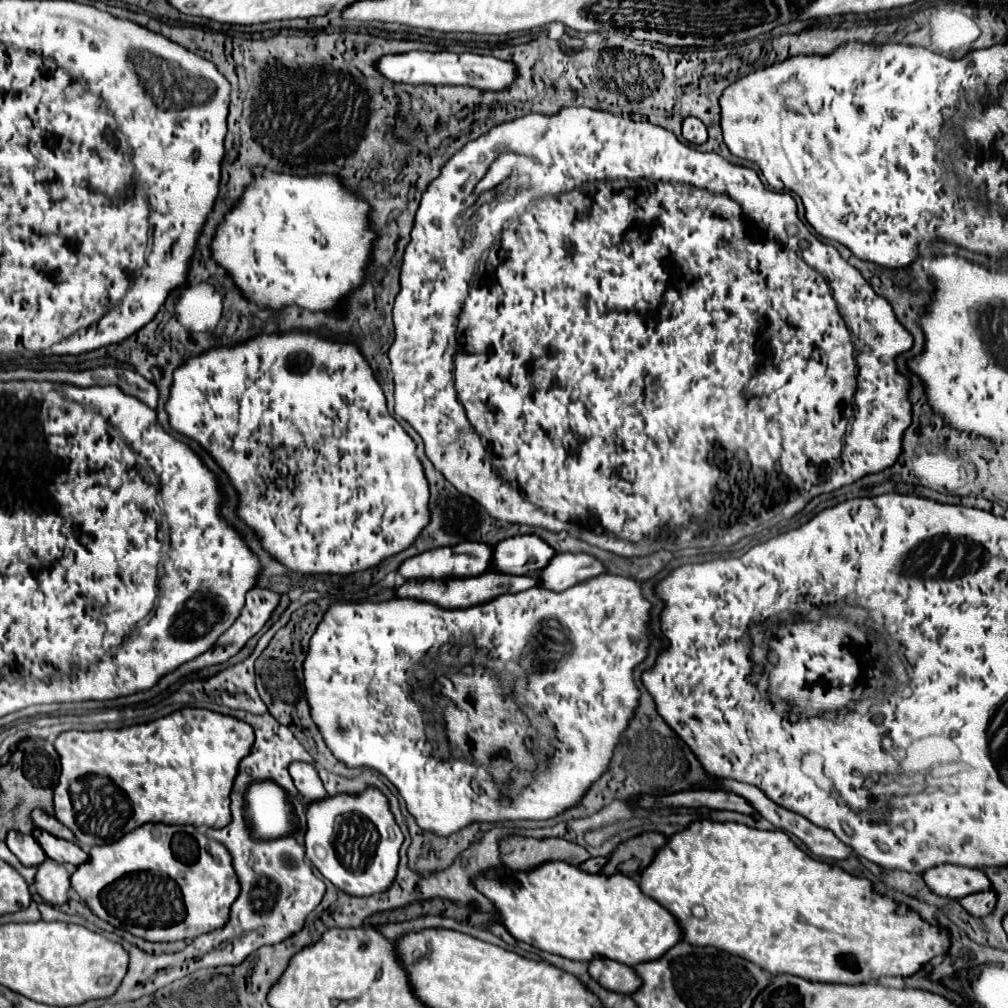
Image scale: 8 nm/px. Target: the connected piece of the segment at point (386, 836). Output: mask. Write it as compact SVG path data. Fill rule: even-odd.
M291 764L289 774L307 806L307 858L317 870L333 882L339 890L353 896L373 896L385 892L395 876L399 864L399 848L403 844L401 828L389 810L387 798L377 788L367 788L363 794L341 794L327 798L327 790L311 764Z

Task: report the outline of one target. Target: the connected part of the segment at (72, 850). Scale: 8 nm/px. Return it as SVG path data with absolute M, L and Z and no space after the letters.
M41 832L37 842L41 844L41 848L45 850L45 854L55 860L55 862L67 862L67 864L83 864L89 860L89 856L75 844L75 842L67 842L67 840L61 840L61 838L55 838L51 836L49 832Z

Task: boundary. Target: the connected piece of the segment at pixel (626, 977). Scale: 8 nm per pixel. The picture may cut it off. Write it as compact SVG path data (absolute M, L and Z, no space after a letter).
M597 958L589 964L589 974L593 980L597 980L603 988L609 988L619 994L633 994L641 988L641 978L637 972L621 962Z

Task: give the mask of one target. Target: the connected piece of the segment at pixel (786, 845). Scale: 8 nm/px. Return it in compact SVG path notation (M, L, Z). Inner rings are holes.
M711 820L693 822L689 828L685 828L683 832L677 832L675 836L669 838L669 848L665 848L665 852L661 852L661 856L657 856L657 860L653 860L653 864L649 864L649 868L645 868L645 872L641 874L639 886L647 896L651 896L661 906L669 908L669 912L673 912L673 916L679 920L685 942L689 942L693 946L715 946L715 948L721 948L729 954L737 954L737 956L761 966L763 970L767 970L773 976L775 974L793 974L793 976L805 978L809 982L833 982L833 984L837 984L837 982L841 982L841 984L867 984L867 982L875 982L883 976L907 978L907 976L913 976L915 972L919 972L921 966L925 966L931 958L945 956L951 946L951 936L947 930L943 930L939 926L931 926L909 906L897 904L889 896L877 894L873 890L873 884L867 878L851 876L839 866L811 858L801 848L797 848L791 842L791 838L781 830L763 832L763 830L755 830L745 824L735 824L735 822L725 822L725 824L711 822ZM695 908L703 908L705 916L697 918L693 914Z

